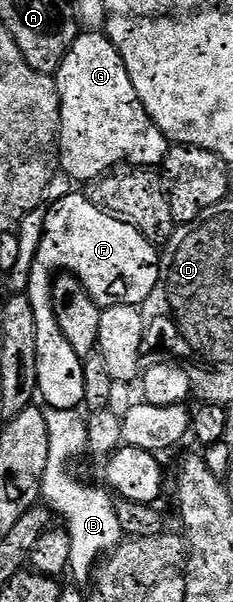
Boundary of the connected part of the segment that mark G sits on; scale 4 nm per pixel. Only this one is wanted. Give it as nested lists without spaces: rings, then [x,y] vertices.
[[[82,32],[79,33],[78,39],[72,44],[72,48],[64,56],[64,60],[60,64],[56,75],[58,84],[58,95],[60,96],[60,120],[61,126],[58,127],[58,148],[60,151],[60,170],[64,175],[67,174],[70,178],[75,178],[81,184],[89,184],[96,179],[107,174],[108,171],[114,169],[115,166],[129,164],[132,166],[148,166],[158,168],[165,163],[166,156],[170,152],[171,143],[168,141],[164,132],[160,132],[160,128],[156,128],[156,124],[148,116],[148,112],[144,112],[144,104],[140,104],[140,96],[136,96],[136,88],[132,88],[132,76],[128,76],[128,68],[124,68],[124,60],[120,56],[120,52],[110,39],[102,32]]]

